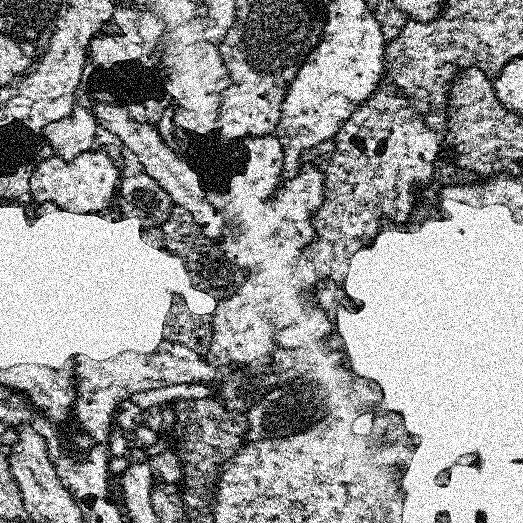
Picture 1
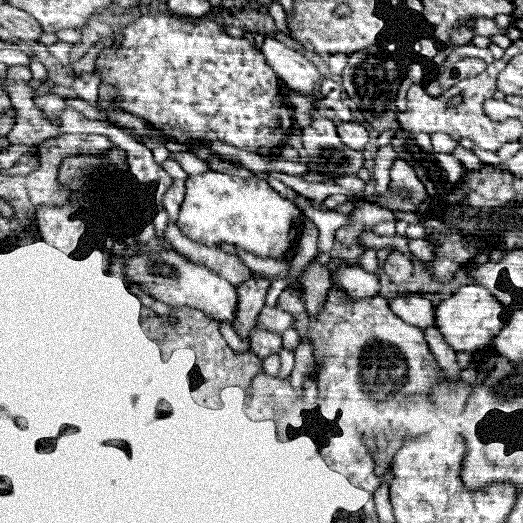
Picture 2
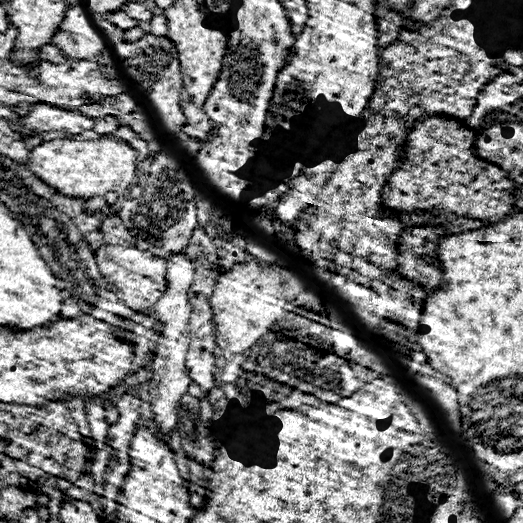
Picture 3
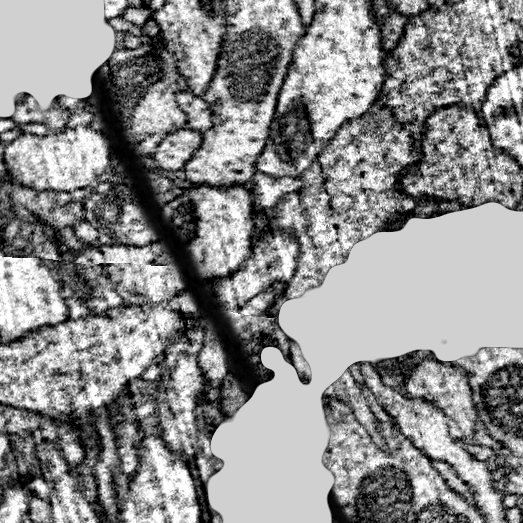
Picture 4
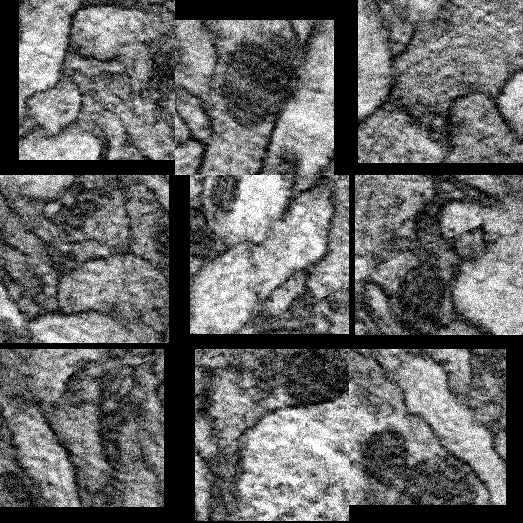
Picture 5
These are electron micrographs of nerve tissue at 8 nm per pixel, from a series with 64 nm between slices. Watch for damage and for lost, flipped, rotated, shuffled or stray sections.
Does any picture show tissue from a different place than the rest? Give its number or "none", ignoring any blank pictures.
2

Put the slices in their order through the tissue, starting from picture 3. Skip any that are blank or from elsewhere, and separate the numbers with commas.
3, 4, 5, 1

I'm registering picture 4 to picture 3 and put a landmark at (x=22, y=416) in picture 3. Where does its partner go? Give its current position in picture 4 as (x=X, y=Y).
(x=17, y=420)

